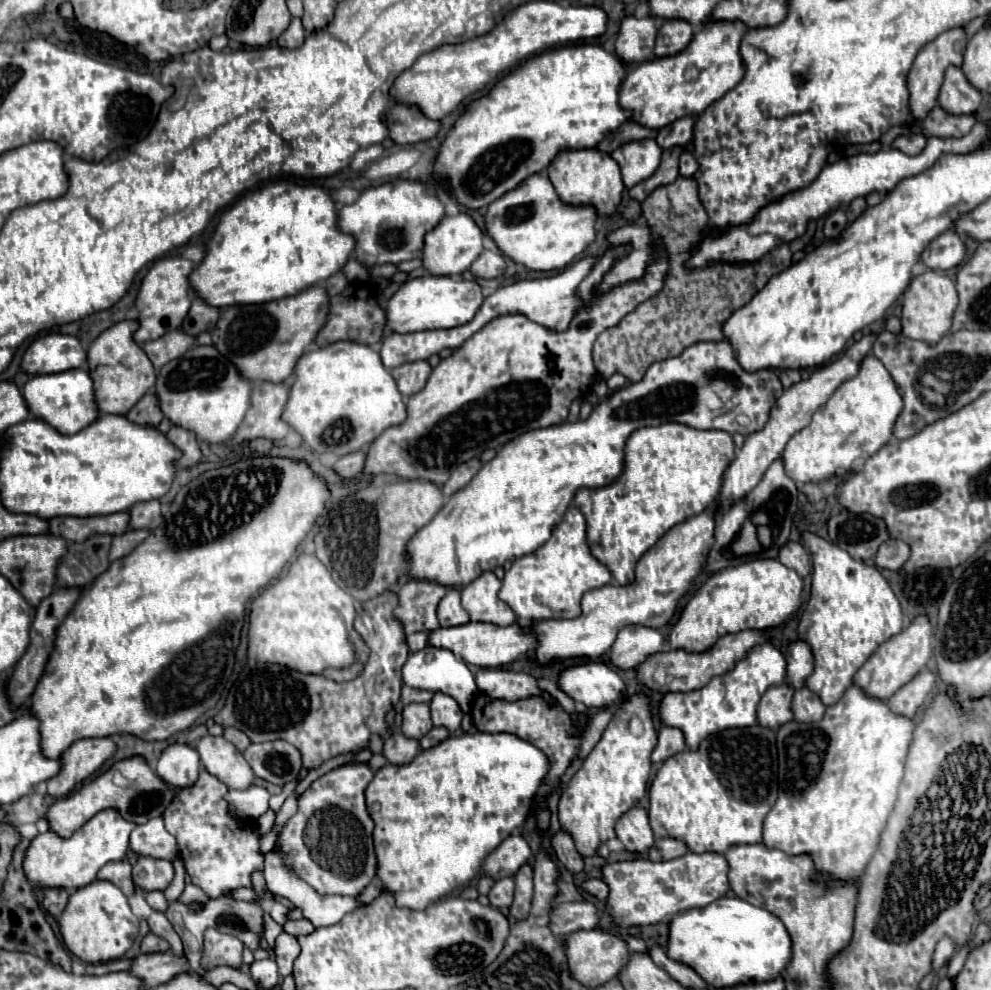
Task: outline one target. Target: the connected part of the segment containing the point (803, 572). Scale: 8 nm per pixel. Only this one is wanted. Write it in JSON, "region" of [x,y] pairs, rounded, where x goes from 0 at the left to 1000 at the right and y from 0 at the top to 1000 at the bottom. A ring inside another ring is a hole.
{"region":[[[795,547],[795,549],[791,549],[787,554],[785,566],[791,572],[803,576],[809,584],[817,580],[817,562],[815,562],[815,558],[811,556],[811,552],[807,547]]]}

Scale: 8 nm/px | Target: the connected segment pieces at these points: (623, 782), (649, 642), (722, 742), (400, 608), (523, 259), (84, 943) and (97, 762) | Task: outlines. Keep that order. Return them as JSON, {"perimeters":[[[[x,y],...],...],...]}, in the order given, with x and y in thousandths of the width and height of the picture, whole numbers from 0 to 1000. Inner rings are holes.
{"perimeters":[[[[642,701],[638,705],[634,705],[632,709],[628,709],[620,721],[620,725],[616,727],[614,735],[609,737],[605,749],[599,754],[599,758],[593,762],[593,766],[589,768],[587,776],[577,784],[577,788],[569,794],[567,804],[565,804],[565,812],[563,812],[563,828],[567,838],[573,838],[573,842],[577,842],[577,846],[581,846],[581,859],[585,859],[587,867],[599,865],[603,855],[622,846],[620,842],[620,832],[626,826],[626,822],[630,822],[632,818],[636,818],[650,802],[652,802],[652,790],[656,784],[656,762],[662,754],[662,737],[656,725],[656,709],[650,701]],[[644,725],[650,733],[650,739],[646,743],[636,739],[636,727]]],[[[632,632],[618,653],[616,667],[622,675],[634,677],[670,655],[670,642],[662,634]]],[[[761,731],[761,733],[755,733],[755,735],[739,735],[739,737],[731,737],[731,739],[725,739],[720,743],[714,743],[706,756],[702,760],[696,760],[696,758],[688,758],[684,762],[680,762],[678,766],[674,766],[668,776],[664,778],[662,786],[658,788],[658,794],[656,794],[656,816],[654,816],[654,824],[656,824],[656,834],[660,838],[660,844],[662,846],[682,846],[682,848],[688,848],[696,861],[725,861],[725,863],[731,863],[739,853],[767,853],[769,851],[769,828],[771,824],[777,820],[777,816],[781,814],[783,810],[783,798],[785,798],[785,786],[783,786],[783,776],[785,776],[785,760],[783,760],[783,739],[777,737],[777,735],[771,735],[767,731]]],[[[412,586],[404,594],[398,624],[408,630],[410,640],[434,638],[444,634],[440,624],[440,612],[448,598],[452,598],[452,594],[424,586]]],[[[551,176],[531,180],[523,190],[515,192],[492,208],[490,232],[503,253],[535,273],[555,275],[571,271],[601,240],[599,226],[603,216],[597,208],[567,206]]],[[[95,889],[71,903],[69,915],[59,929],[63,951],[67,958],[85,972],[111,972],[123,968],[139,943],[139,927],[133,923],[127,905],[121,897],[107,889]]],[[[87,745],[75,749],[63,762],[63,776],[61,782],[50,786],[48,802],[52,804],[67,804],[87,786],[103,776],[103,772],[113,766],[117,760],[117,752],[113,745]]]]}

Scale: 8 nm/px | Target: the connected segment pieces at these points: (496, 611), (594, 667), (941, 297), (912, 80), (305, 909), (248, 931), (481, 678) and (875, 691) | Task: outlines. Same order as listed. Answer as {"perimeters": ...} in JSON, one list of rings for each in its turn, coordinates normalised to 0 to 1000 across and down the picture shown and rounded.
{"perimeters":[[[[488,578],[476,590],[466,594],[466,612],[476,628],[492,628],[498,632],[515,632],[521,628],[517,614],[503,604],[505,592],[507,588],[496,578]]],[[[593,668],[569,677],[563,685],[565,695],[591,715],[614,715],[632,701],[628,685],[606,668]]],[[[934,273],[926,279],[922,279],[912,295],[910,303],[910,337],[920,343],[930,343],[936,347],[945,347],[953,337],[959,333],[961,315],[967,307],[967,297],[963,291],[963,285],[945,273]]],[[[961,28],[961,30],[955,30],[953,34],[949,34],[945,40],[936,42],[928,55],[924,57],[922,65],[920,65],[920,71],[916,73],[916,109],[918,109],[918,115],[920,119],[924,119],[926,123],[930,123],[936,113],[945,107],[945,99],[947,99],[947,91],[951,87],[951,81],[953,81],[953,71],[957,67],[971,67],[971,55],[975,51],[975,34],[971,28]]],[[[270,861],[266,865],[266,885],[268,885],[268,893],[270,893],[270,899],[279,905],[287,905],[291,907],[297,915],[301,915],[307,923],[309,929],[313,929],[319,937],[323,935],[335,935],[339,931],[343,931],[343,927],[355,919],[359,919],[363,915],[361,907],[351,907],[351,905],[323,905],[319,903],[309,891],[301,889],[285,871],[285,863],[283,861]]],[[[222,905],[222,907],[212,907],[208,913],[204,913],[202,917],[194,917],[190,913],[172,913],[168,919],[168,927],[172,929],[172,933],[176,935],[176,939],[182,943],[184,954],[186,954],[186,964],[190,968],[190,974],[194,976],[192,982],[198,984],[206,984],[204,976],[202,976],[202,964],[204,964],[204,943],[208,937],[218,937],[220,941],[226,943],[234,943],[238,947],[242,947],[252,960],[260,958],[260,943],[264,943],[264,917],[260,913],[252,913],[252,911],[240,911],[234,909],[230,905]]],[[[484,677],[480,683],[480,691],[484,689],[484,697],[498,707],[521,709],[529,705],[549,705],[551,709],[559,709],[559,705],[547,697],[537,681],[517,679],[517,677]]],[[[926,622],[914,636],[892,648],[878,665],[876,669],[864,679],[862,693],[868,693],[874,701],[880,701],[880,705],[892,705],[896,707],[908,693],[916,691],[930,675],[934,675],[936,667],[940,663],[940,632],[934,622]]]]}

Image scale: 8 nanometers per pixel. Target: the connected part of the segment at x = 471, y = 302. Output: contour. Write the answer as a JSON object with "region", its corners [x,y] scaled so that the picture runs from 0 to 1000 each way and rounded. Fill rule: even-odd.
{"region":[[[424,279],[408,285],[390,307],[392,333],[402,337],[414,337],[422,333],[460,331],[478,321],[486,307],[486,293],[480,285],[454,281],[454,279]]]}

